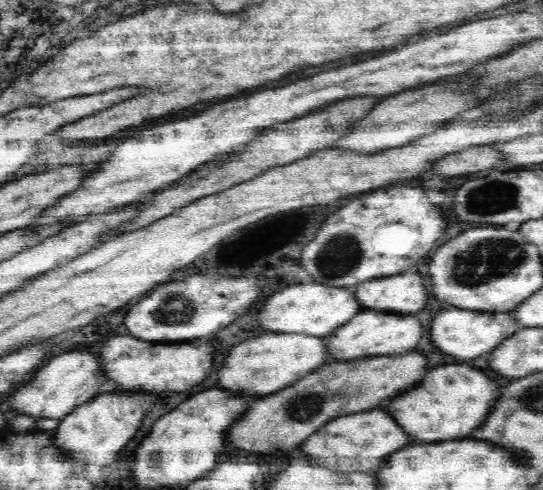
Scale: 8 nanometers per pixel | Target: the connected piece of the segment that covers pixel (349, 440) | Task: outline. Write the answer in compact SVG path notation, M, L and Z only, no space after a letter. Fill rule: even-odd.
M384 410L358 412L350 416L340 416L321 426L310 436L302 448L306 459L312 464L322 464L324 468L338 472L369 472L374 474L384 467L386 458L400 448L408 447L412 441L402 432L402 428L394 422L394 418ZM334 460L334 462L332 462ZM356 464L356 466L354 466Z

